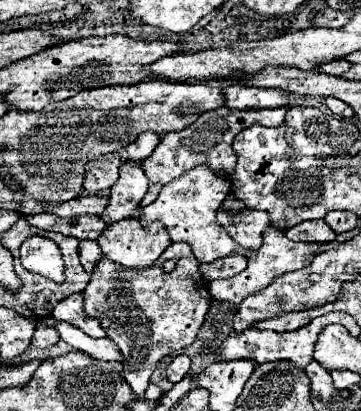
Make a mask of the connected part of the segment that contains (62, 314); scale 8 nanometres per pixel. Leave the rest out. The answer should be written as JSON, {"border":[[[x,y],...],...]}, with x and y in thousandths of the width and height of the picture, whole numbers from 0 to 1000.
{"border":[[[208,713],[197,723],[180,723],[180,732],[163,732],[163,742],[152,742],[152,752],[147,752],[147,771],[158,781],[186,781],[186,786],[219,796],[247,820],[291,820],[291,805],[274,791],[274,781],[252,776],[235,762],[230,718],[224,713]]]}

